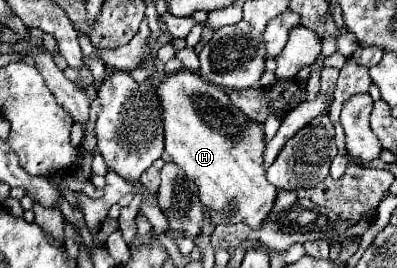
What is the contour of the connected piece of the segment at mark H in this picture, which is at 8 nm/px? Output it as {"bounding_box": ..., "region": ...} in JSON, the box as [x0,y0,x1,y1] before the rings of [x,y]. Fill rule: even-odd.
{"bounding_box":[154,70,276,230],"region":[[[192,70],[166,74],[154,86],[164,116],[164,150],[186,170],[200,190],[200,200],[210,208],[214,224],[244,222],[258,230],[272,212],[276,188],[266,180],[262,170],[264,132],[228,100],[228,94],[214,84],[208,84]]]}

